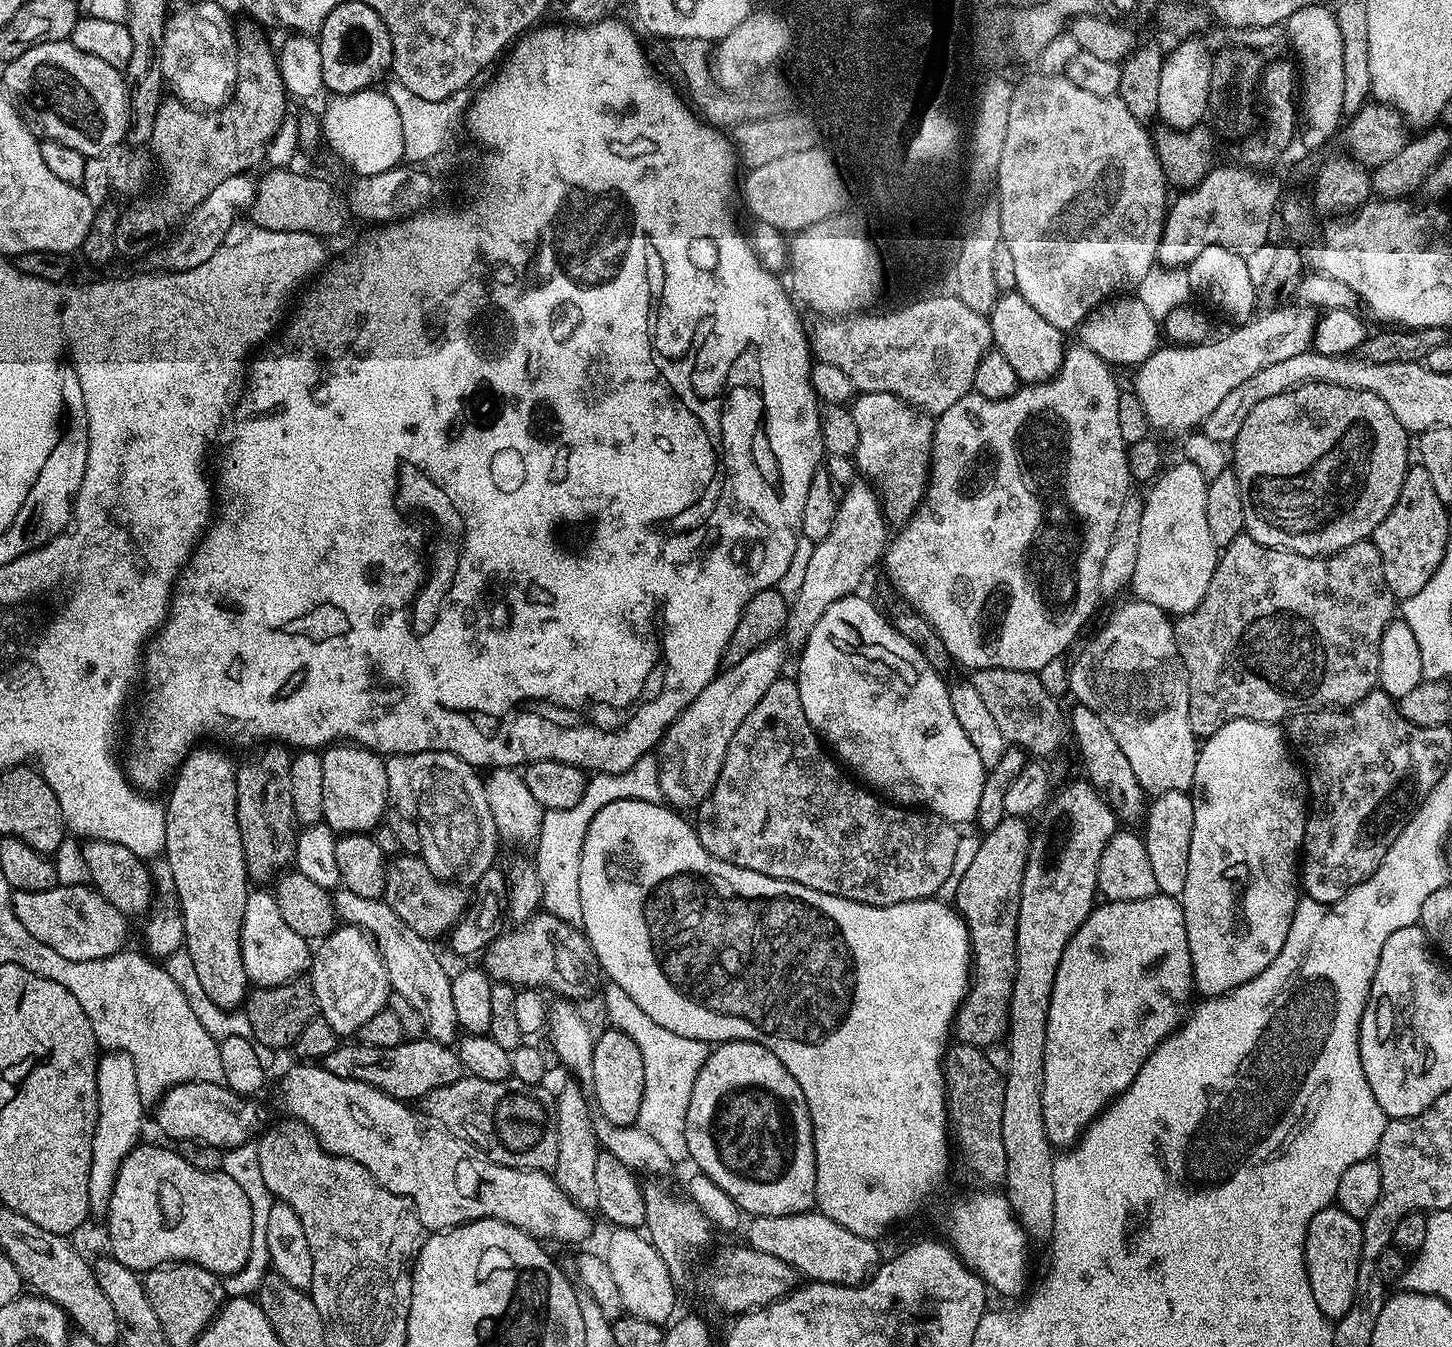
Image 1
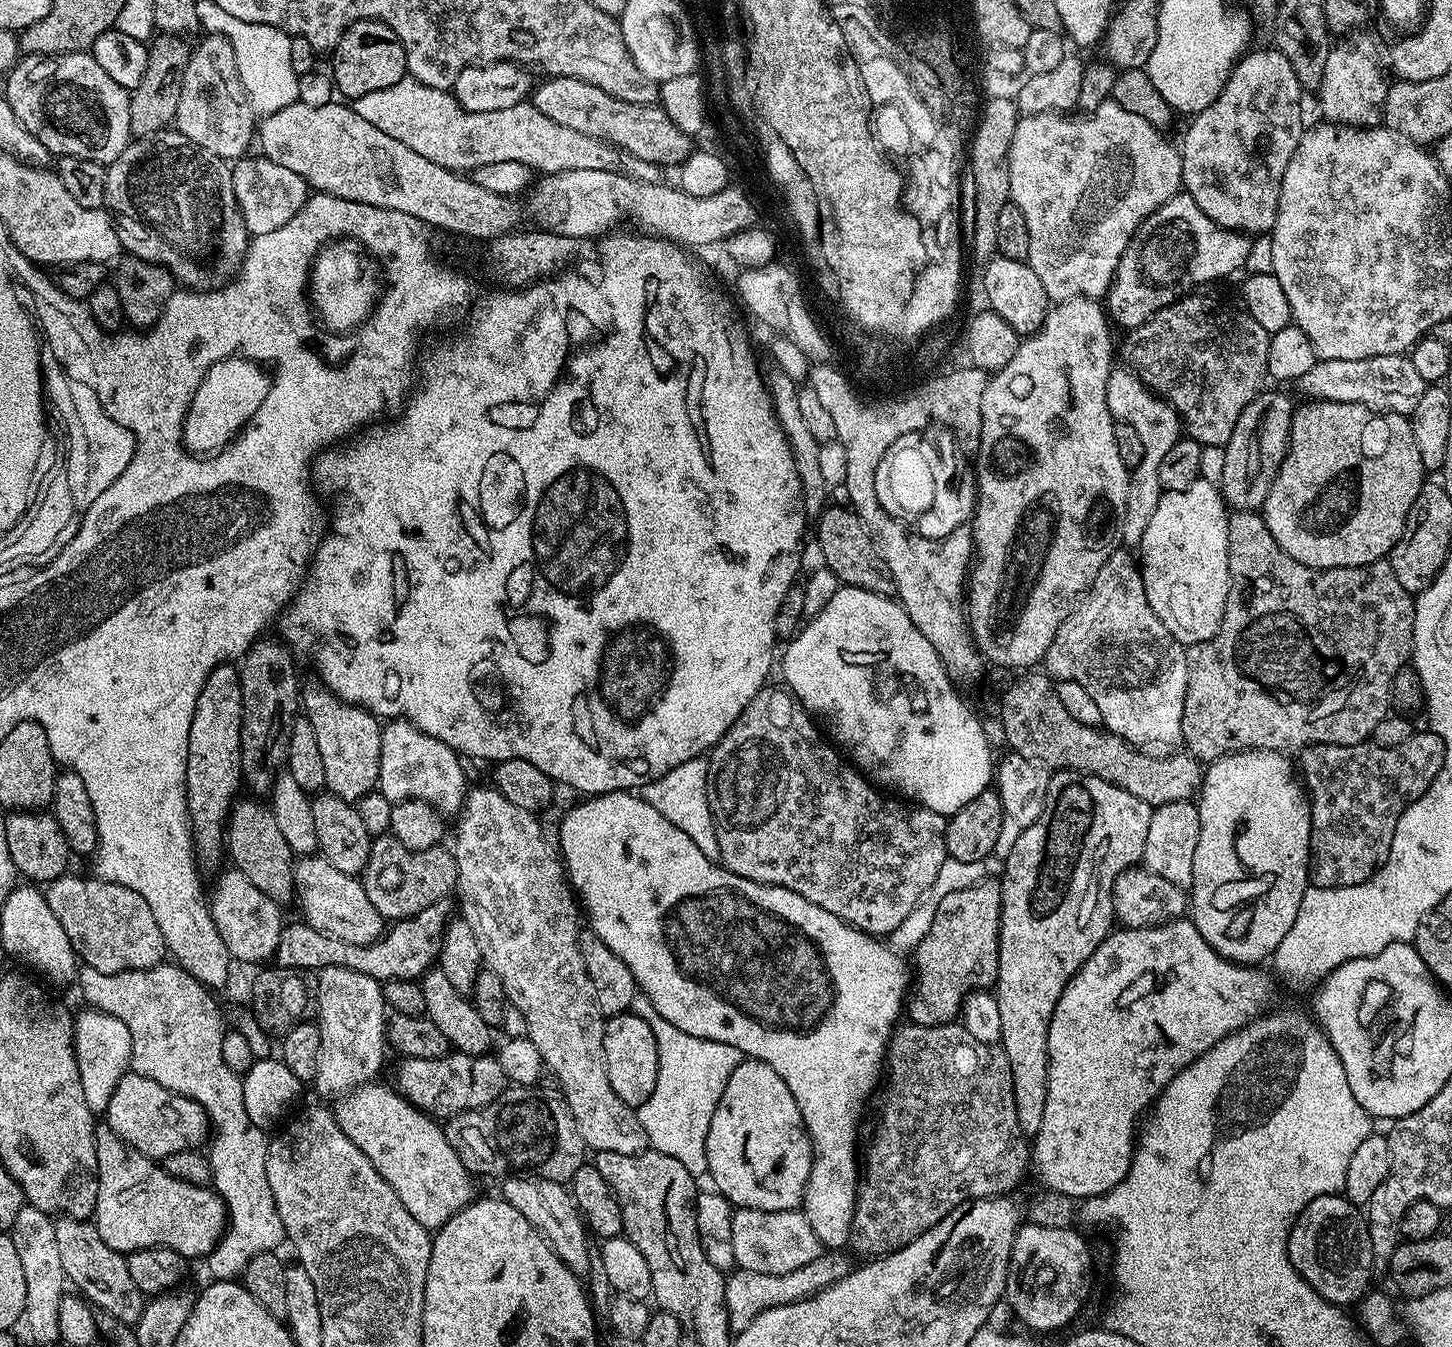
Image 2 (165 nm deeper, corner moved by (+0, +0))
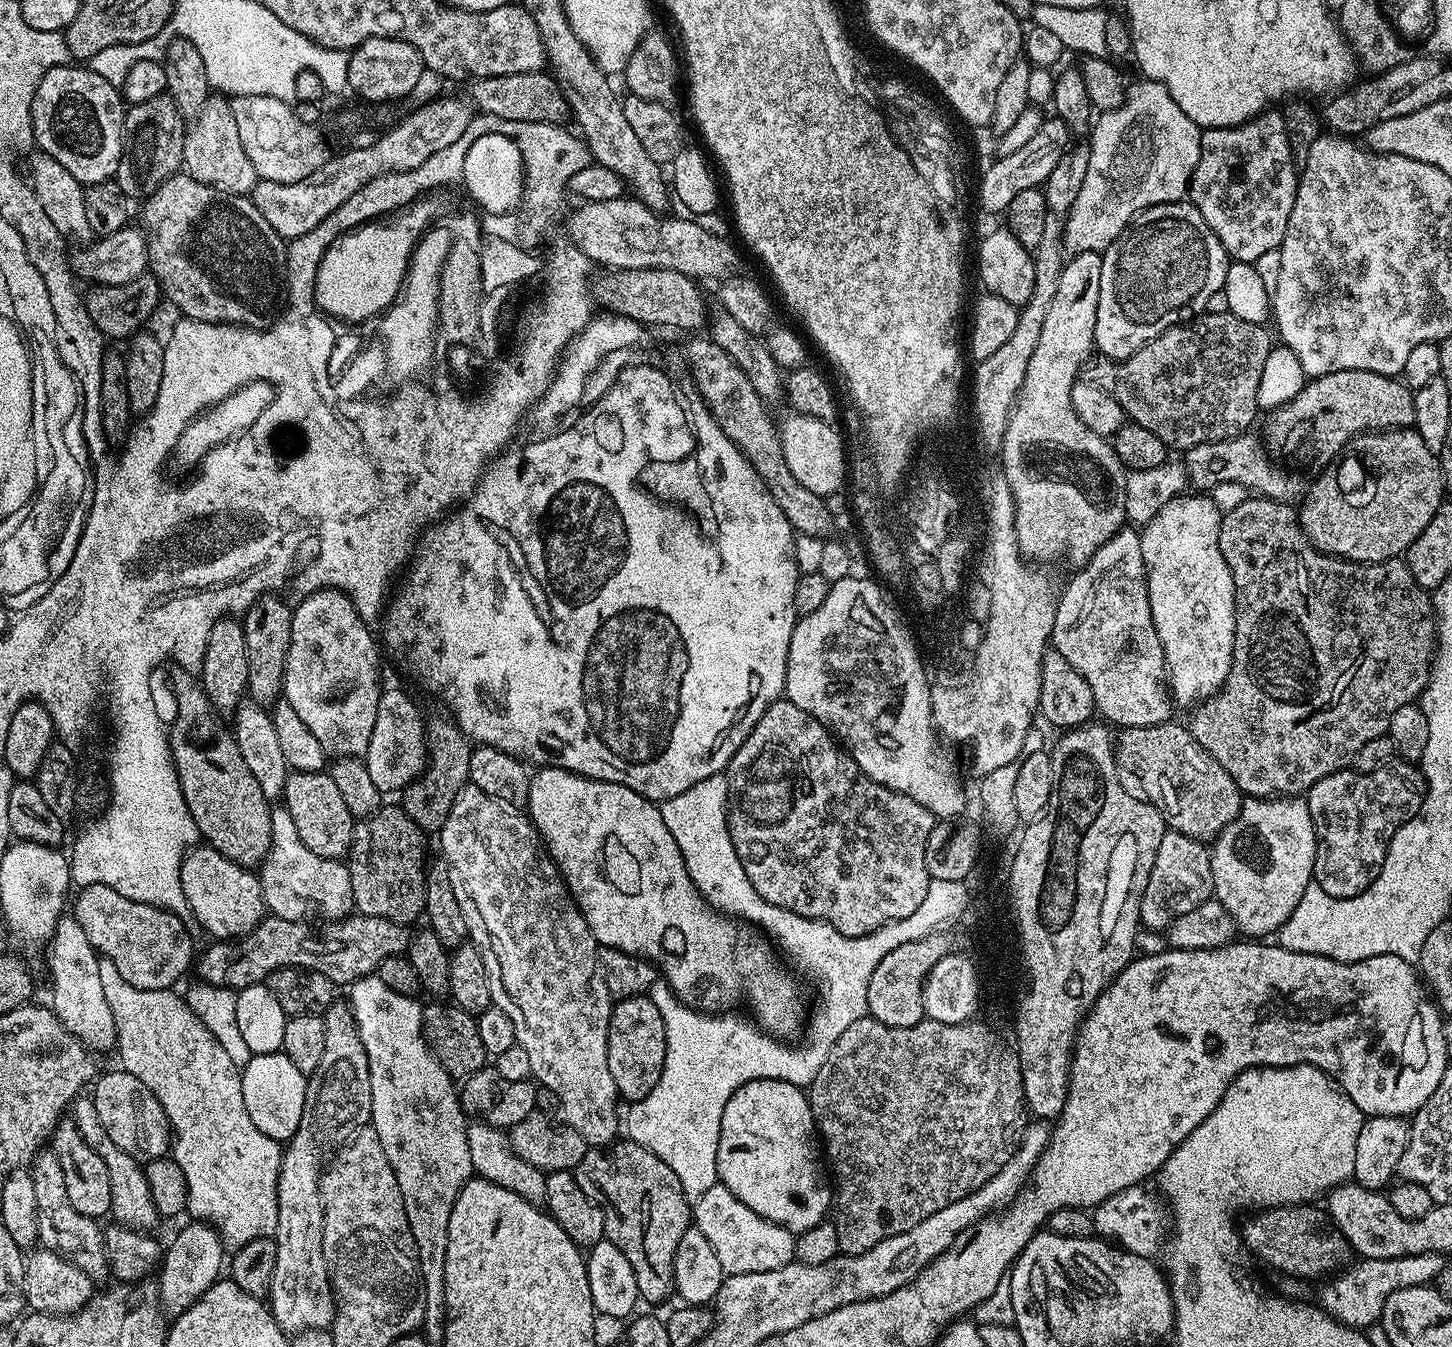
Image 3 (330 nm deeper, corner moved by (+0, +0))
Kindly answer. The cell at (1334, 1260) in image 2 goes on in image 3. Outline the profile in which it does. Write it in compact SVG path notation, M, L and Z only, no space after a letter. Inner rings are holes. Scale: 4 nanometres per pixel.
M1312 1202L1283 1204L1280 1208L1257 1211L1253 1215L1256 1217L1242 1228L1245 1248L1262 1263L1269 1264L1288 1276L1301 1276L1304 1280L1312 1280L1315 1276L1327 1277L1343 1269L1353 1259L1352 1247L1334 1227L1327 1211L1323 1207L1315 1208L1316 1206Z

